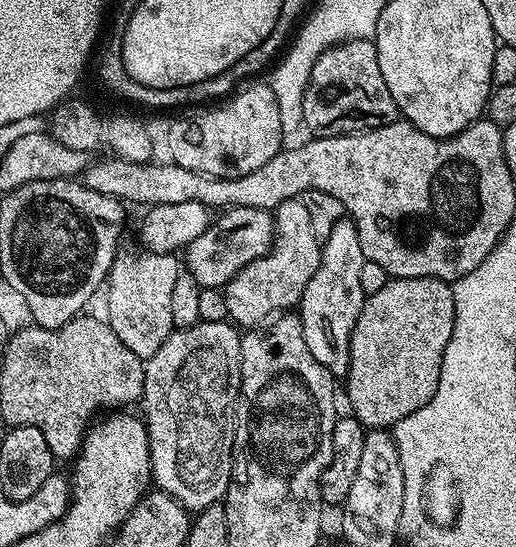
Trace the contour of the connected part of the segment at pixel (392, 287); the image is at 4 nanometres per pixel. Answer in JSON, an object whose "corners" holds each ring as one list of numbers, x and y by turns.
{"corners":[[388,278,377,293,366,296,349,341,347,403,364,428,394,428,401,417,417,413,437,393,445,345,453,337,453,289,445,279]]}

